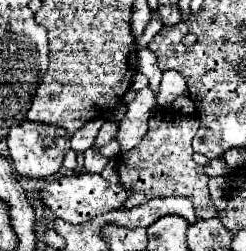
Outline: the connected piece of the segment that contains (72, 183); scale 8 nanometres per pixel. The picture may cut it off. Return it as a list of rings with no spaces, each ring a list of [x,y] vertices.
[[[73,174],[73,176],[61,176],[43,186],[39,192],[43,204],[61,220],[67,220],[71,224],[83,224],[99,214],[119,210],[125,202],[125,188],[121,184],[111,184],[99,174]]]

